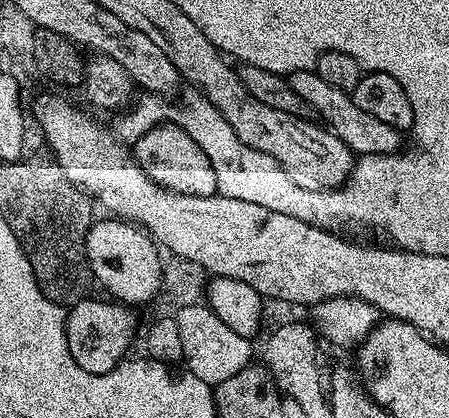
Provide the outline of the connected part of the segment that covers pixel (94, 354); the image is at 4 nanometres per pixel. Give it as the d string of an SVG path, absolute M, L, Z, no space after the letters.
M79 300L69 309L66 317L66 341L70 347L70 356L89 372L113 370L122 363L134 340L134 316L130 313L133 311L121 302L106 300Z

